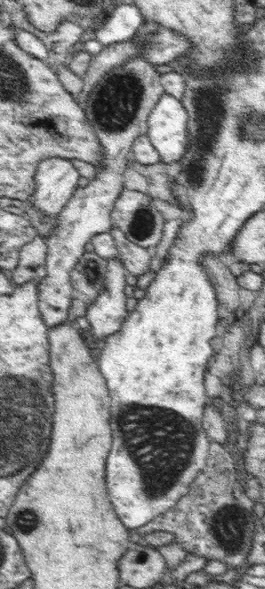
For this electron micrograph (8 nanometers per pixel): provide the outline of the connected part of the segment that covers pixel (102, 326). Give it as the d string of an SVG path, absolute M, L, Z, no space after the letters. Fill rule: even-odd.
M116 257L106 260L107 271L104 279L104 289L96 299L88 304L85 314L90 323L90 337L92 339L106 340L110 335L114 336L126 317L126 287L127 269Z

